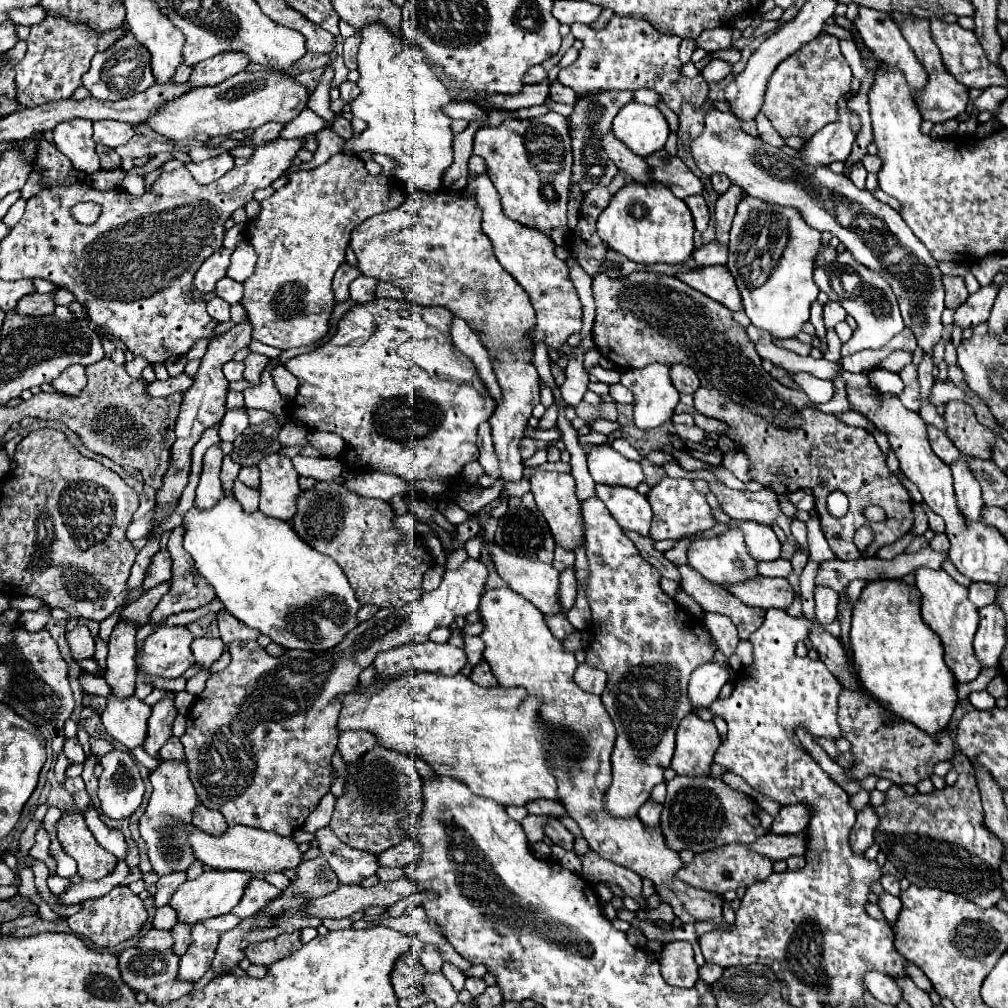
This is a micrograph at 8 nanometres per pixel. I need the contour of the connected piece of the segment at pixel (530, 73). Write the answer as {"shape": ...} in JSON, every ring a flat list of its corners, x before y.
{"shape":[[535,65,531,69,527,69,527,75,523,77,523,83,539,83,547,77,547,71,541,65]]}

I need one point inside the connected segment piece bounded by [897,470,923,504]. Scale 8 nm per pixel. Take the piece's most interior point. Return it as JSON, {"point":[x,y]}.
{"point":[912,489]}

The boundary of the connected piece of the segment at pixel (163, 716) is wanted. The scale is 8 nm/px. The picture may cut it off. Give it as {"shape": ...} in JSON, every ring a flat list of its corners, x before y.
{"shape":[[167,691,165,697,151,707,149,735,147,735,147,745,145,745,145,751,151,757,157,757,159,749,173,735,171,733,171,725,173,725,173,719,177,717,177,709,175,709,173,701,175,701,175,693]]}

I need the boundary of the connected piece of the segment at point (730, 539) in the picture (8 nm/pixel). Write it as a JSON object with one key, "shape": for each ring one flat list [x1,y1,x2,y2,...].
{"shape":[[731,527,721,535,715,535,709,539,695,539,687,549,689,567,699,571,707,581,715,585,733,585,733,583,757,577,757,561,747,553,747,547,739,537,743,537,743,533,737,527]]}

